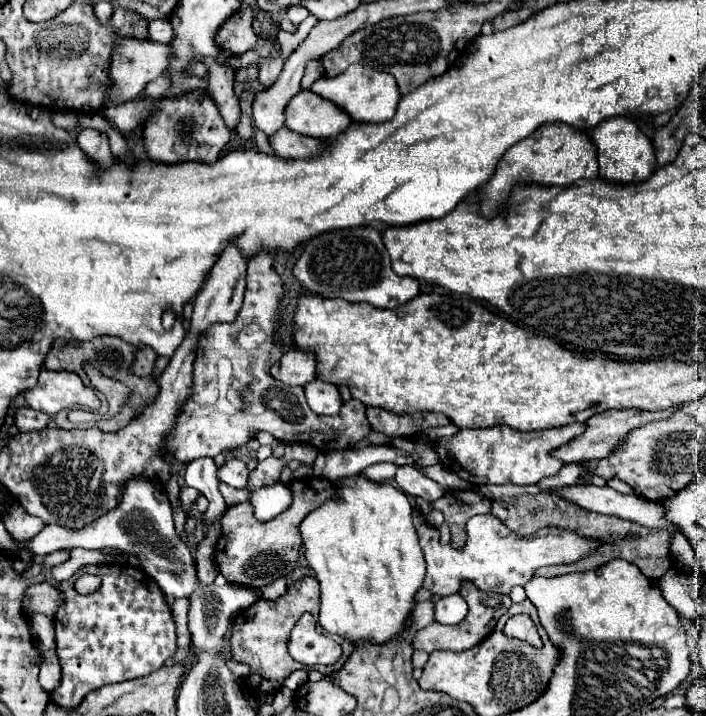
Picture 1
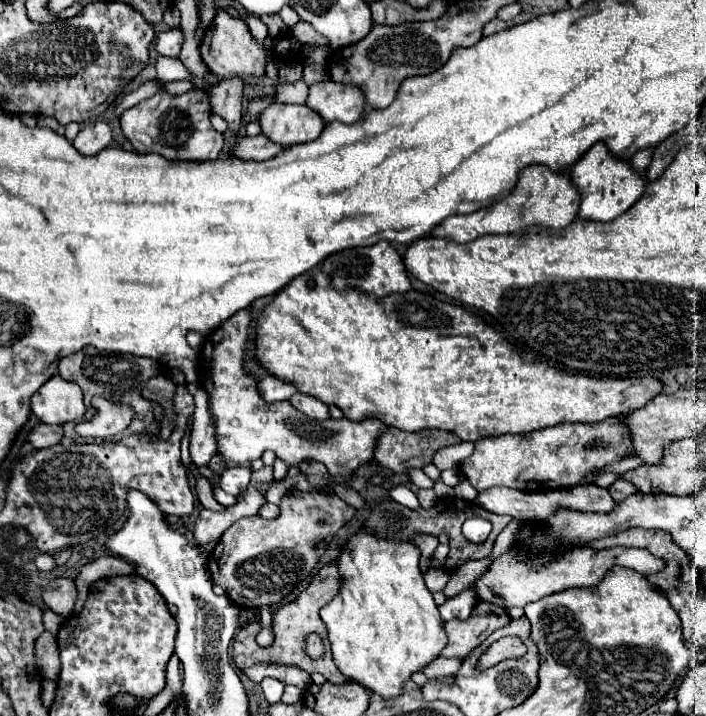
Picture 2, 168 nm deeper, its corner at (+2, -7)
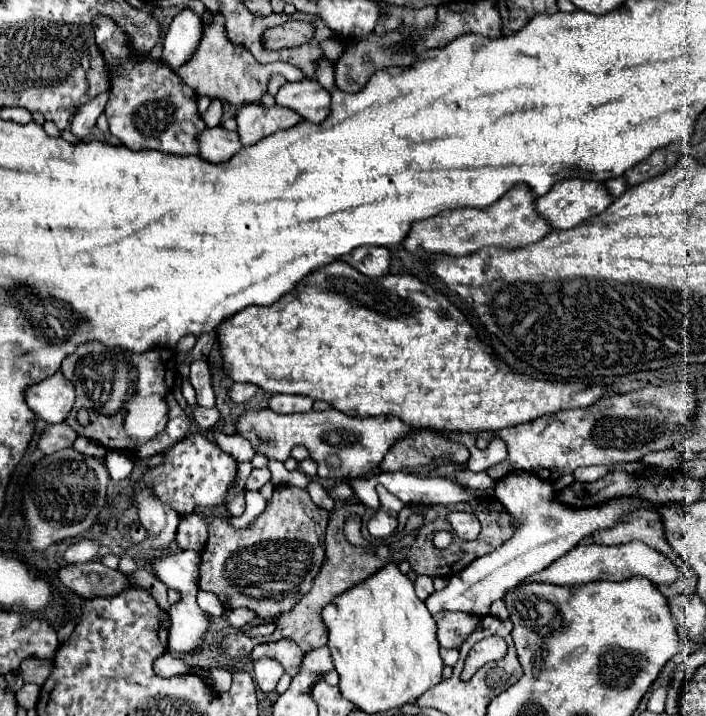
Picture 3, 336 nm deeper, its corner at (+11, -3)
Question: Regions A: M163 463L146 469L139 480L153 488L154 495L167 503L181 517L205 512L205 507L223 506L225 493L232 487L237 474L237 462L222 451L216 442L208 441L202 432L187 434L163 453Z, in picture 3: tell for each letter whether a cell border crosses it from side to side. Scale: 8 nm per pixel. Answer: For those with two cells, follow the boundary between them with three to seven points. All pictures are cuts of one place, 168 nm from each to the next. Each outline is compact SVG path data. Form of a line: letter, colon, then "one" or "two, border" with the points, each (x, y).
A: one

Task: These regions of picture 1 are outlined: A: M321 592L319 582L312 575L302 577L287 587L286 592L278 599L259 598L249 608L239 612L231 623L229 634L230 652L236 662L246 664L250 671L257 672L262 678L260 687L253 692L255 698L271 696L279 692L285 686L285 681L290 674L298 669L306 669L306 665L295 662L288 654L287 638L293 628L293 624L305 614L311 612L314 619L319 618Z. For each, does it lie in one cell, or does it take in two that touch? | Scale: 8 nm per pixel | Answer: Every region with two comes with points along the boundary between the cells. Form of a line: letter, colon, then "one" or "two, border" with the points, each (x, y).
A: one

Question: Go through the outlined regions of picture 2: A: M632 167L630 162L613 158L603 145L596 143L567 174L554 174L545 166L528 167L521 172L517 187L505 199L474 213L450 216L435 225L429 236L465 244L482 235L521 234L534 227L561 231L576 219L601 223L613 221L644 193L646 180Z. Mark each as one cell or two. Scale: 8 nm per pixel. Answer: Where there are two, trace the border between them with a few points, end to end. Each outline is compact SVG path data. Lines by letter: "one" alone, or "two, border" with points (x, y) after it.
A: two, border (568, 173), (569, 181), (578, 194), (576, 218)

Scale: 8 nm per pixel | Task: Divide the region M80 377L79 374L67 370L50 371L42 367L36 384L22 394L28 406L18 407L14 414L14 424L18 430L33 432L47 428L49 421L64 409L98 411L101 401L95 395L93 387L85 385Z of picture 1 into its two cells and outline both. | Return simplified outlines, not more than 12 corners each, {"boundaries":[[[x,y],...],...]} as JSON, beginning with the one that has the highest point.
{"boundaries":[[[40,369],[24,391],[28,407],[55,417],[98,411],[101,401],[79,374]],[[28,406],[18,407],[14,424],[20,432],[47,428],[51,416]]]}

